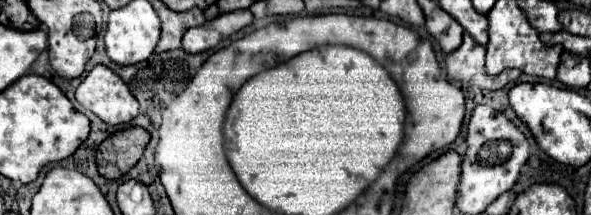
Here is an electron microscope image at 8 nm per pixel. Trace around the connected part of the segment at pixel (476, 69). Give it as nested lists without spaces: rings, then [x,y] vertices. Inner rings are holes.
[[[466,32],[460,48],[450,52],[446,58],[448,78],[460,80],[460,82],[470,82],[470,84],[474,84],[478,88],[486,88],[486,90],[500,90],[520,76],[518,68],[500,72],[498,76],[490,76],[484,66],[484,54],[486,54],[486,48],[480,46]]]

